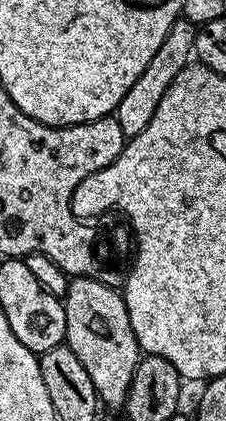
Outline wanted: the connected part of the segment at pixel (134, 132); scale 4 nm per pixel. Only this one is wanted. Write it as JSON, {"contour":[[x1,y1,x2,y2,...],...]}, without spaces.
{"contour":[[181,16,178,17,172,24,172,28,168,28,168,36,164,36,160,48,156,48,152,60,148,60,148,68,144,68,144,72,136,76,136,84,132,84,128,92,124,92,124,100,120,100,112,117,120,124,120,132,124,132,127,140,140,136,140,132,148,128,152,115,156,113,156,107,164,97,164,92,168,92,168,84,172,84,172,80,180,76,185,66,191,65,195,29,194,23]]}

